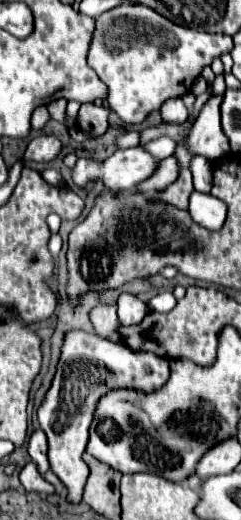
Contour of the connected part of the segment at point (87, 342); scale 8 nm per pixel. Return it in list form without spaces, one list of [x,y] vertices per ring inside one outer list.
[[[65,331],[61,355],[57,361],[57,373],[43,403],[37,409],[39,425],[49,441],[49,463],[51,471],[67,487],[67,501],[81,503],[85,479],[89,469],[85,465],[83,451],[89,439],[89,425],[97,399],[117,387],[135,387],[141,391],[153,391],[161,387],[169,377],[169,361],[155,353],[133,351],[127,345],[111,343],[97,333],[87,331]]]

